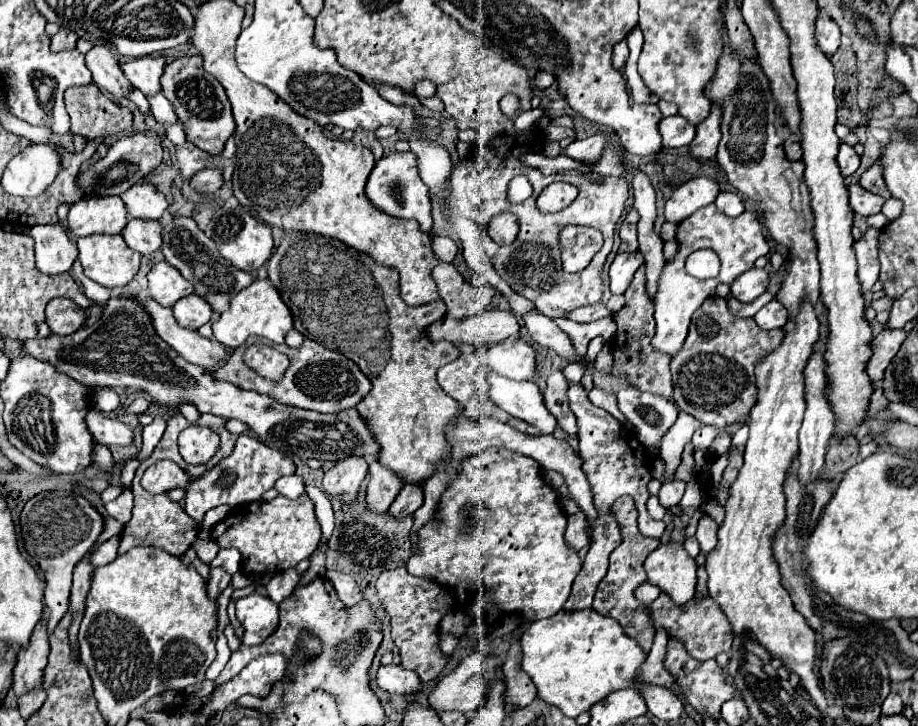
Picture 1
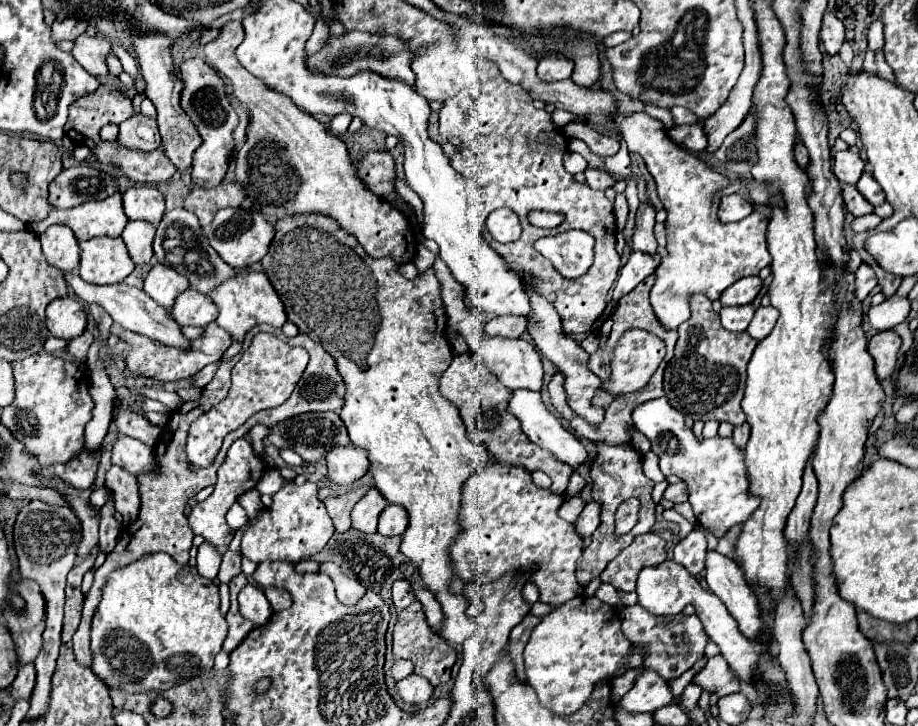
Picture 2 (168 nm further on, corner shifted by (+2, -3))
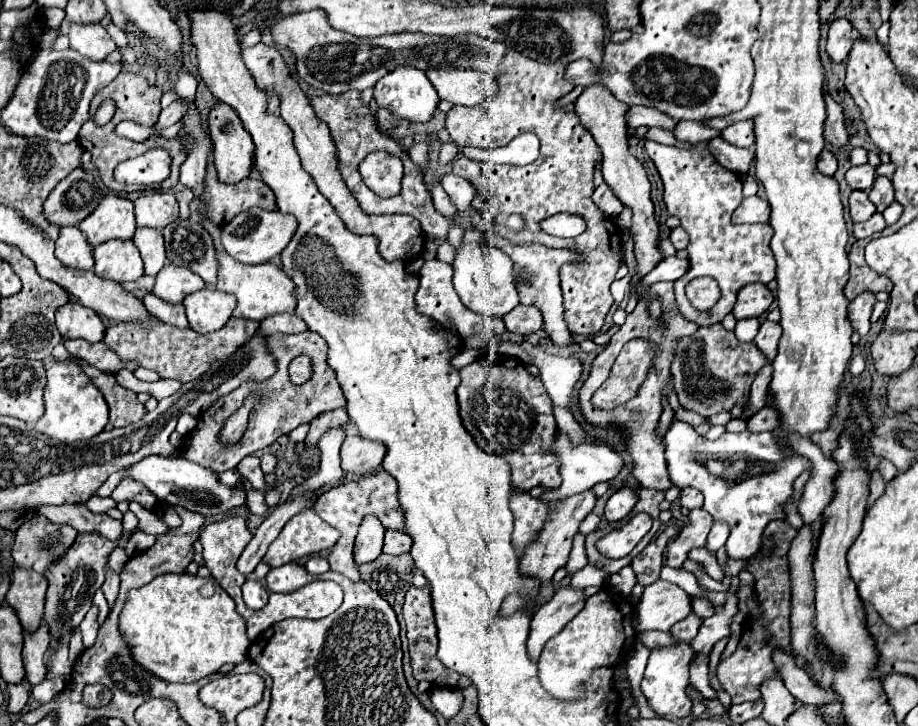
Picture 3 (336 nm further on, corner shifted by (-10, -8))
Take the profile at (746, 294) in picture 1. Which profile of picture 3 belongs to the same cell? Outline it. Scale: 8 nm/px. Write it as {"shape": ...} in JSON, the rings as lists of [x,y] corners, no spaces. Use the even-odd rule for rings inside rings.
{"shape":[[[750,283],[738,291],[738,299],[734,305],[734,317],[736,319],[748,319],[748,317],[760,317],[764,311],[768,311],[770,303],[774,301],[772,291],[764,283]]]}

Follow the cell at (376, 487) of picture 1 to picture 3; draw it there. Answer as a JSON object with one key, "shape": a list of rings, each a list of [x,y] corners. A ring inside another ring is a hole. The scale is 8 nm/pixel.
{"shape":[[[366,515],[356,535],[356,547],[354,547],[356,565],[374,561],[382,553],[382,543],[384,543],[384,525],[376,521],[374,515]]]}

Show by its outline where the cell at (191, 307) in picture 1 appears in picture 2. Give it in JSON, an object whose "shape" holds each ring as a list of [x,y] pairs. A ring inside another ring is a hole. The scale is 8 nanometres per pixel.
{"shape":[[[188,288],[176,298],[172,316],[182,326],[206,326],[216,320],[218,308],[210,296]]]}

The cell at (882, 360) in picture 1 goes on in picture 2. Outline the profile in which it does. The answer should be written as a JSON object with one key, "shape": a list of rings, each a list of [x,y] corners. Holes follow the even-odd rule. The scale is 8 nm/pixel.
{"shape":[[[878,332],[868,340],[868,352],[874,358],[874,372],[878,380],[890,378],[896,370],[896,354],[900,350],[902,338],[894,332]]]}

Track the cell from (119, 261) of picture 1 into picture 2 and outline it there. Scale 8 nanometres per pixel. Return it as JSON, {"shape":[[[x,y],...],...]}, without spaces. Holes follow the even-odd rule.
{"shape":[[[92,238],[80,242],[80,278],[92,284],[122,282],[134,270],[122,238]]]}

